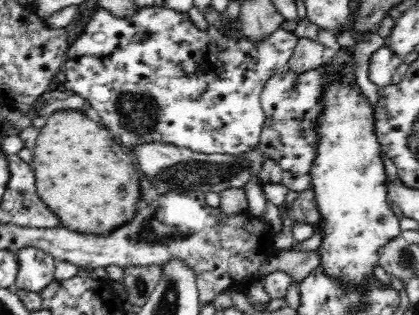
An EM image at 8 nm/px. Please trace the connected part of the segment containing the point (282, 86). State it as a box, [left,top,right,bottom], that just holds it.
[259,48,358,192]

